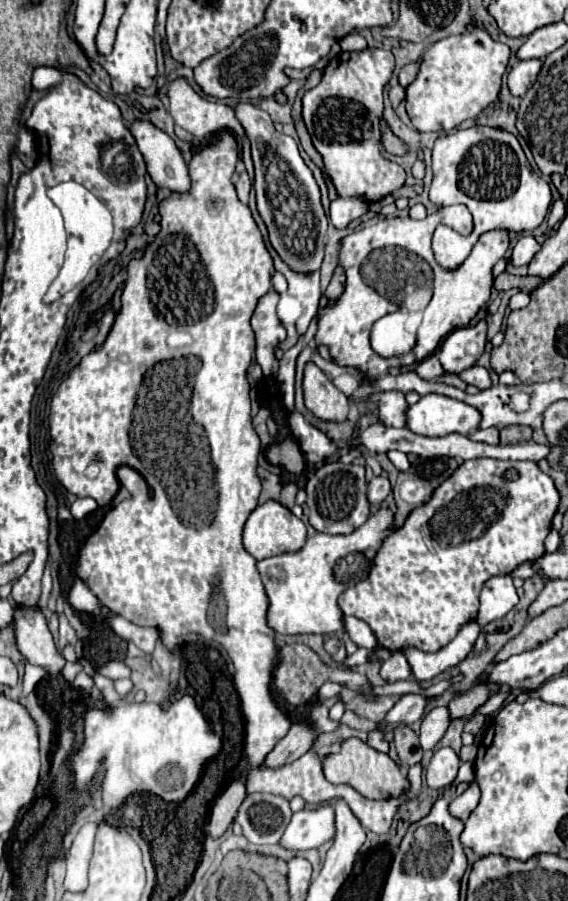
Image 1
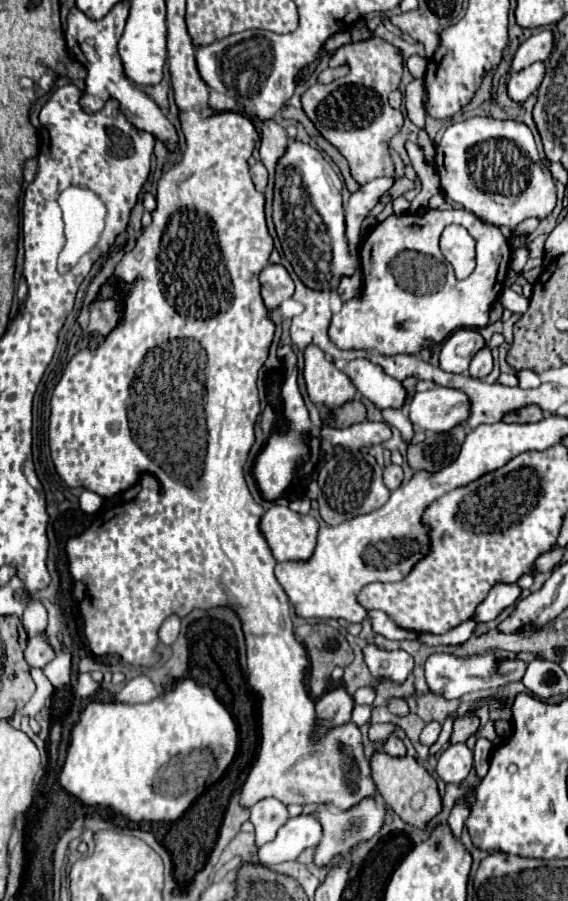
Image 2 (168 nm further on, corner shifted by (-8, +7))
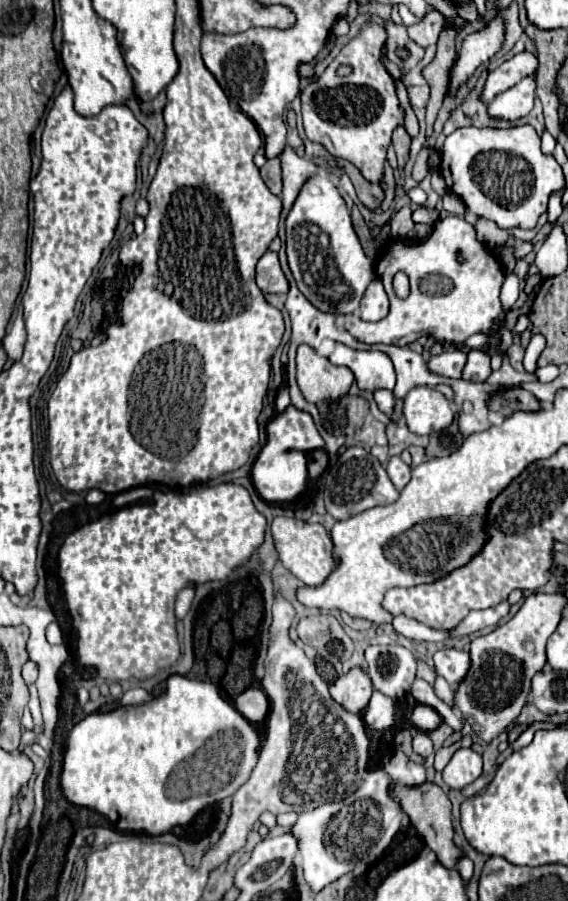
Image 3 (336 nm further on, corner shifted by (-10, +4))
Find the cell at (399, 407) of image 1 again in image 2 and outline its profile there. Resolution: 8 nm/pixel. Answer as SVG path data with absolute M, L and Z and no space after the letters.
M357 358L347 362L343 370L355 384L355 388L369 398L379 410L401 408L405 402L405 388L399 380L385 374L385 370L373 364L369 358Z

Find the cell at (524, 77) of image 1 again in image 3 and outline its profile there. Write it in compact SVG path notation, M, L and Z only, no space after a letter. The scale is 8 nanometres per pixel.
M535 77L521 79L517 85L499 93L489 103L489 115L499 117L499 119L509 119L509 121L527 115L533 109L535 89L537 89Z

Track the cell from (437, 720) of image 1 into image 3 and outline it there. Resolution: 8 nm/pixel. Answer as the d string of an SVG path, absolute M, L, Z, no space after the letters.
M419 733L415 739L413 739L413 749L421 755L421 757L429 757L433 753L433 741L429 739L427 733Z

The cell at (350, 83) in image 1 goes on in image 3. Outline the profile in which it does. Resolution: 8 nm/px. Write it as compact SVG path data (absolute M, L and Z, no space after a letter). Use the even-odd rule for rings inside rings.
M371 21L341 49L325 73L301 91L303 125L307 137L321 143L329 155L351 161L371 183L383 181L383 165L391 143L391 133L397 125L403 125L403 109L397 99L395 79L387 73L381 61L385 41L385 27ZM343 63L353 67L353 73L347 77L337 75L337 67Z

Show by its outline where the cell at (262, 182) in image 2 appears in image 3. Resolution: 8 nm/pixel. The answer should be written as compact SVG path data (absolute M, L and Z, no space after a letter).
M267 159L267 163L259 169L263 183L273 195L281 195L281 165L279 159Z

